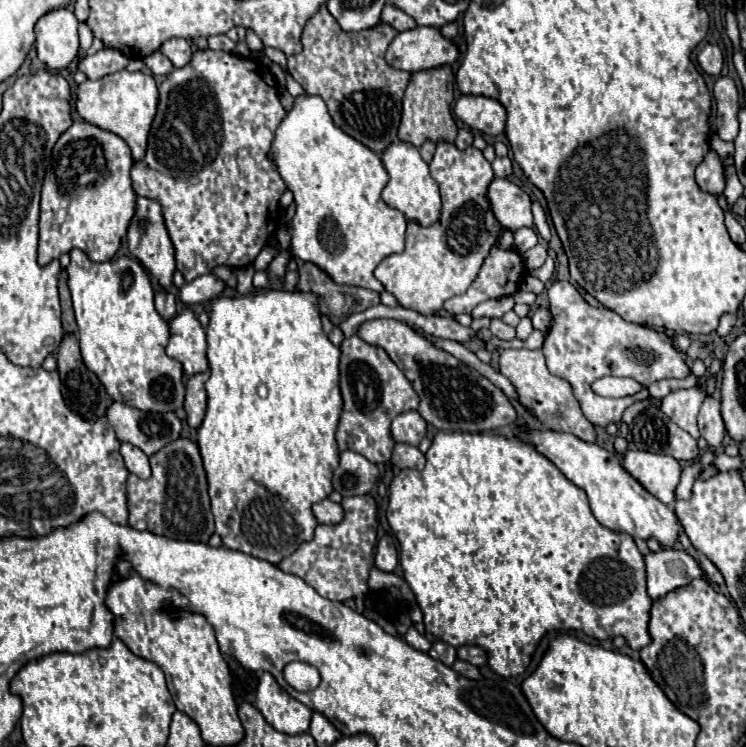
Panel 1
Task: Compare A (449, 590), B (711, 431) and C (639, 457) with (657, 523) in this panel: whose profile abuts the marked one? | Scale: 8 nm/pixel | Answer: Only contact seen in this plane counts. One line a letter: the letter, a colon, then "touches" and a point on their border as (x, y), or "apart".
A: touches (576, 485)
B: apart
C: touches (643, 486)

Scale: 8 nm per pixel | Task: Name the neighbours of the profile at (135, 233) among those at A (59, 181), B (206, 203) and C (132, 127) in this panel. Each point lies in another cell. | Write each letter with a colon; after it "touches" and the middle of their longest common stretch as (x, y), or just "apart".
A: touches (131, 217)
B: touches (165, 225)
C: apart

